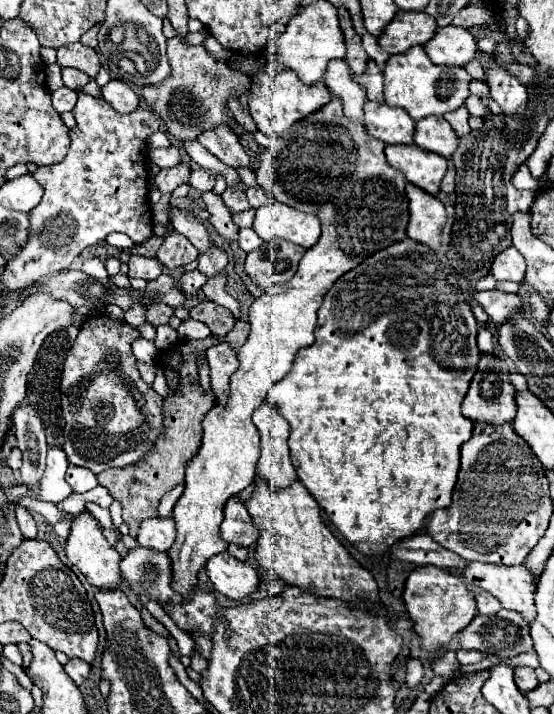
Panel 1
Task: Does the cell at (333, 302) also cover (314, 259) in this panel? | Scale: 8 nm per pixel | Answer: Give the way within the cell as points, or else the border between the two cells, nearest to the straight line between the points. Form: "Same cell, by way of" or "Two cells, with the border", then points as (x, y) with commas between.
Two cells, with the border (303, 348), (314, 344), (317, 312), (322, 306), (326, 293), (342, 275), (355, 269), (360, 263), (364, 262), (364, 259), (372, 255)

